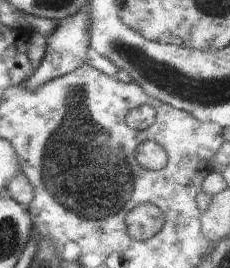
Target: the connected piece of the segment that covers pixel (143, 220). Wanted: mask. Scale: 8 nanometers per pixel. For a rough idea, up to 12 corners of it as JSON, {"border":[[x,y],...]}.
{"border":[[149,202],[125,215],[127,233],[153,238],[165,224],[162,210]]}

